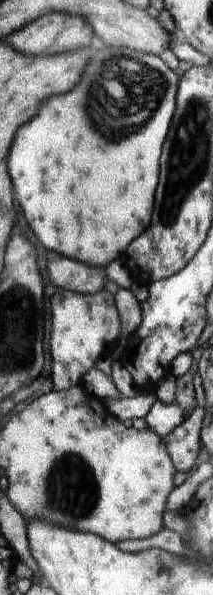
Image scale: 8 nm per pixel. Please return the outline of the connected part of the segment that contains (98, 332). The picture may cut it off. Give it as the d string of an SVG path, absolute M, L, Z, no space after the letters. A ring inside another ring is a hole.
M60 290L60 294L55 294L49 303L52 306L52 372L50 374L54 389L64 391L82 385L82 378L103 357L106 347L104 335L117 336L115 333L117 324L113 323L112 318L117 318L119 315L114 306L114 296L106 290L92 295Z

